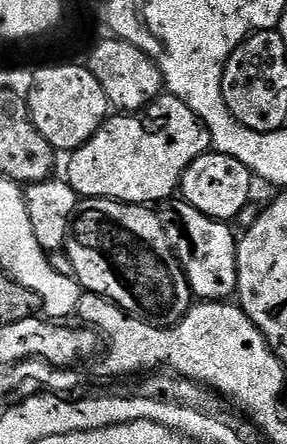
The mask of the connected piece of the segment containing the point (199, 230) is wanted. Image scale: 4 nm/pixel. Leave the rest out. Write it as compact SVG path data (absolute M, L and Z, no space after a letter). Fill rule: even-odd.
M181 198L161 201L157 213L166 228L172 250L184 270L186 281L190 283L191 293L206 300L233 297L238 290L238 240L236 232L234 236L230 229L231 225L224 220L214 220Z

